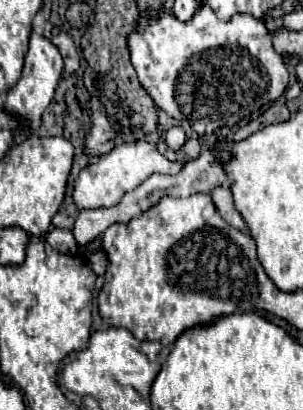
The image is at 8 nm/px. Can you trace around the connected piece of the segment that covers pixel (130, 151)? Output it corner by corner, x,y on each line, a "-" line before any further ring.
136,141
136,143
122,143
114,147
110,153
102,155
98,163
88,165
80,171
74,183
74,203
78,209
98,209
98,207
112,207
116,205
124,193
136,189
142,181
146,181
154,173
168,173
176,175
182,169
178,161
168,161
154,143

